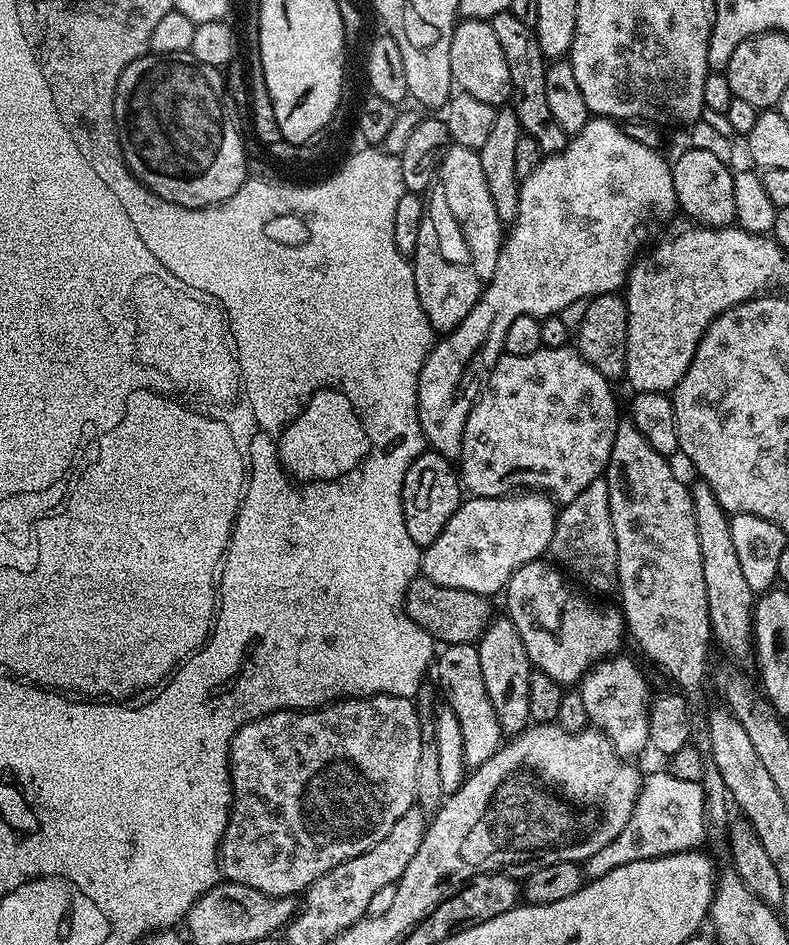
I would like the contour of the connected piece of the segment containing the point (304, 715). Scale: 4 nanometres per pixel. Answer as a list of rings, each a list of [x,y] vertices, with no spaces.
[[[358,696],[341,698],[311,710],[285,710],[272,712],[269,716],[259,716],[257,720],[242,725],[232,739],[228,750],[228,763],[232,774],[232,813],[228,816],[228,825],[220,840],[220,870],[225,881],[242,883],[253,887],[262,894],[280,897],[295,897],[322,874],[334,870],[342,862],[370,850],[394,827],[394,822],[406,814],[416,804],[414,782],[418,778],[418,754],[422,750],[420,737],[420,714],[417,705],[406,696]]]

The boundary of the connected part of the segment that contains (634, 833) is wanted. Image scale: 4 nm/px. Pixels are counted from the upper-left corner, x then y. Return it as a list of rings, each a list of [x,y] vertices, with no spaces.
[[[668,770],[647,773],[641,783],[634,814],[622,834],[618,834],[607,847],[620,848],[620,866],[624,866],[629,862],[693,851],[701,845],[706,827],[705,796],[701,783],[676,778]]]

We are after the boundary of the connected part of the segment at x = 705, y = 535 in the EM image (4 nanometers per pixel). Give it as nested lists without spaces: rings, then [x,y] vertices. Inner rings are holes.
[[[697,479],[691,485],[692,505],[694,506],[694,526],[698,526],[698,550],[702,550],[702,574],[706,577],[706,602],[710,602],[710,626],[717,645],[721,644],[736,660],[751,657],[754,652],[752,642],[752,610],[754,593],[750,590],[746,578],[742,575],[742,566],[738,563],[738,554],[734,550],[734,538],[730,534],[730,516],[724,511],[718,498],[714,498],[714,490],[706,481]]]

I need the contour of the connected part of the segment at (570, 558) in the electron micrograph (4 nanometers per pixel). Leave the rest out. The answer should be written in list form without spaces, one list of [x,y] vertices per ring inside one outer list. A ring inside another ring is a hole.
[[[601,478],[590,482],[574,502],[559,509],[554,526],[554,538],[550,549],[553,561],[569,577],[575,578],[585,589],[596,592],[617,591],[618,542],[614,542],[614,526],[610,526],[610,494],[608,481]]]

